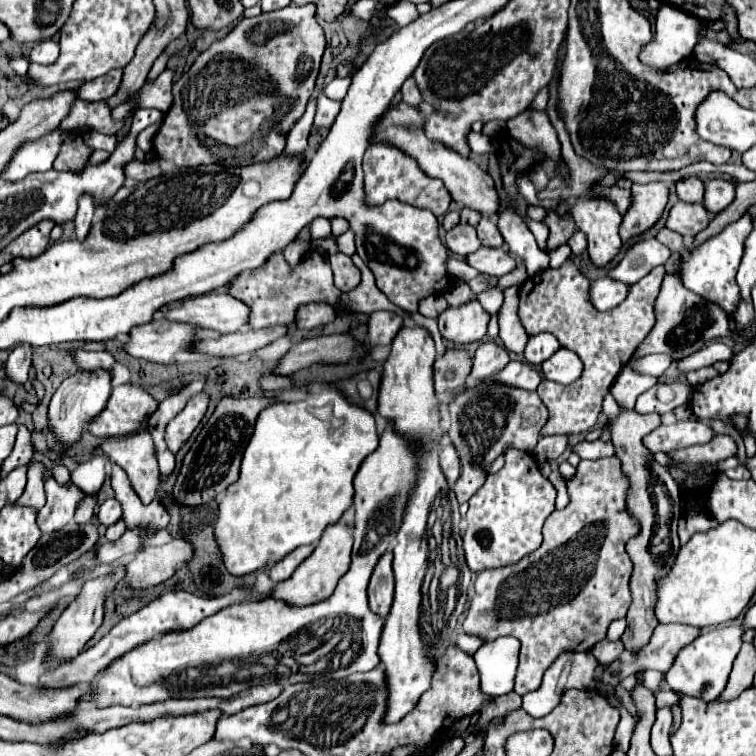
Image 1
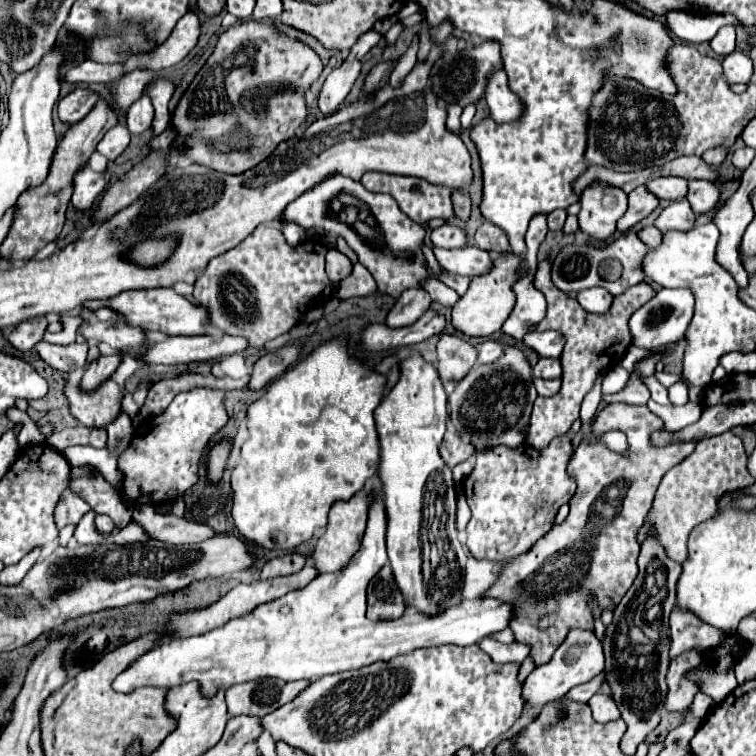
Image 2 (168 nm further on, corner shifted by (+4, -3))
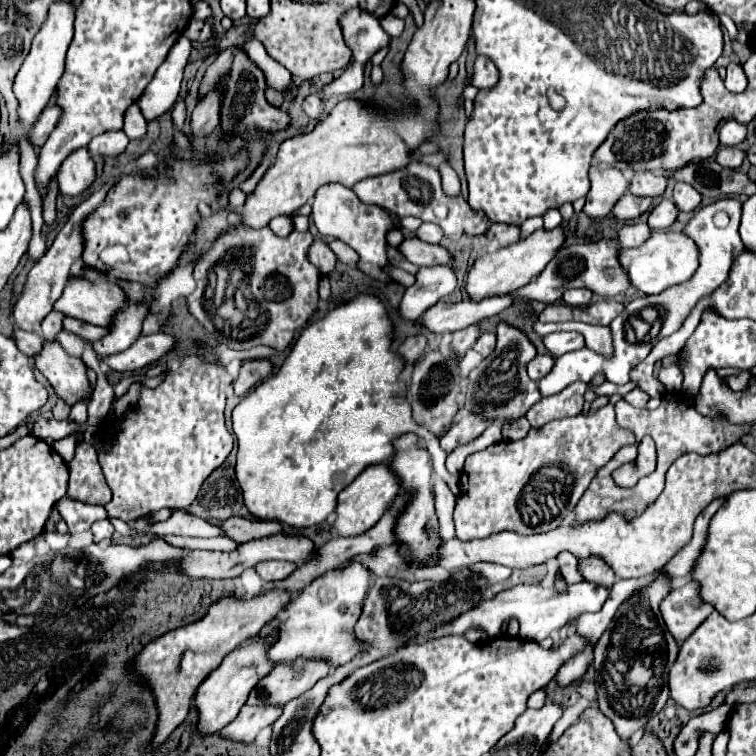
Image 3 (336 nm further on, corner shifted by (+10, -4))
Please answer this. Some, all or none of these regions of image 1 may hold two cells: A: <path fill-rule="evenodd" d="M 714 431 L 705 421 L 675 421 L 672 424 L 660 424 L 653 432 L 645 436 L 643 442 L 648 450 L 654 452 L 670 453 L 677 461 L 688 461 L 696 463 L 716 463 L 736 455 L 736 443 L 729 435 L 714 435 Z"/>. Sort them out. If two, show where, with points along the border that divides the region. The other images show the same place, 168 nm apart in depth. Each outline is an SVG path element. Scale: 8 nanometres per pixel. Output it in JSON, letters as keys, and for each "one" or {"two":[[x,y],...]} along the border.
{"A":{"two":[[714,435],[705,443],[690,445],[682,449],[673,450],[670,453]]}}

